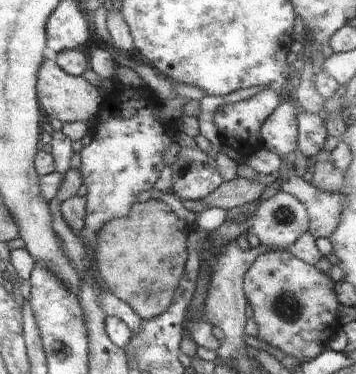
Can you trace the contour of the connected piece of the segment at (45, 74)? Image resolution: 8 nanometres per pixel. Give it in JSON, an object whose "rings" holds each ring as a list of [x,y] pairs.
{"rings":[[[45,59],[38,74],[39,101],[47,119],[57,119],[63,124],[77,121],[94,124],[102,109],[101,91],[93,87],[85,77],[73,76],[64,71],[55,60]]]}

